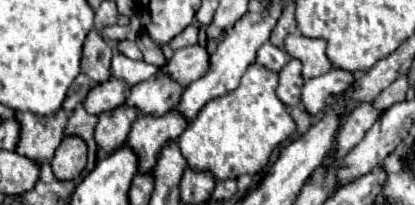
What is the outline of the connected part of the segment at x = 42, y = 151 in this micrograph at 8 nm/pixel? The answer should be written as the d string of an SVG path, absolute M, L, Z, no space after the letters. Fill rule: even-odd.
M60 109L54 117L32 117L32 113L16 111L16 121L20 123L16 153L30 157L36 163L52 161L54 151L64 139L64 129L68 123L66 113Z

